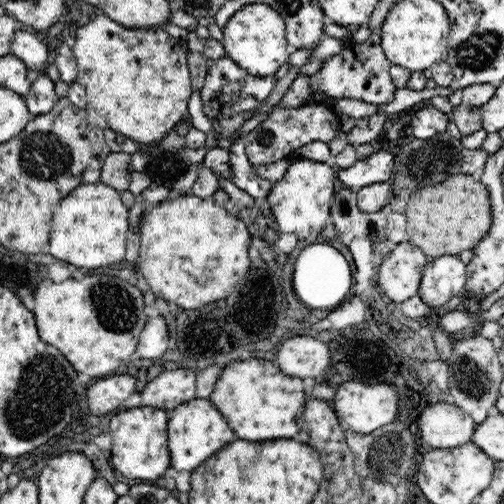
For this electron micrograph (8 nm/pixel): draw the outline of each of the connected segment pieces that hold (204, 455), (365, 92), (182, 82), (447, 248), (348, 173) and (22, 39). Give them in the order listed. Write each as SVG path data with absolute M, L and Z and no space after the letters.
M195 398L185 402L169 412L167 423L168 447L170 448L171 466L176 470L192 472L212 454L216 454L228 442L234 442L236 436L228 426L226 418L218 412L210 399Z
M379 31L372 32L365 41L358 44L349 43L336 56L322 59L318 65L318 71L309 76L310 94L314 96L319 93L329 100L360 99L370 104L388 104L392 102L397 90L389 74L390 65L391 62L381 47Z
M104 13L95 14L92 18L85 23L81 23L76 30L76 37L74 46L72 46L72 52L77 62L78 79L76 82L80 83L88 97L87 106L94 108L106 119L107 126L118 132L118 134L125 135L126 138L132 138L136 140L142 146L140 151L145 151L146 146L150 144L156 144L160 142L170 130L174 129L174 126L180 122L180 120L186 120L188 118L188 98L192 94L192 85L190 85L190 76L188 65L186 64L186 40L172 37L168 32L164 31L162 27L152 28L126 28L121 24L114 22L110 17Z
M455 174L441 183L414 191L407 201L406 220L409 243L421 248L429 259L456 256L473 250L492 226L489 192L479 177Z
M381 149L364 160L358 159L352 167L337 170L338 184L356 192L369 184L386 182L393 168L394 156Z
M27 28L14 32L11 53L23 60L32 74L39 72L48 60L45 41Z

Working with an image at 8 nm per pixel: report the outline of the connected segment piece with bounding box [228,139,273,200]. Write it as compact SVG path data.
M240 139L229 146L228 159L230 159L228 180L232 181L236 187L244 190L255 200L266 198L270 194L273 182L258 176L246 156L244 143Z

